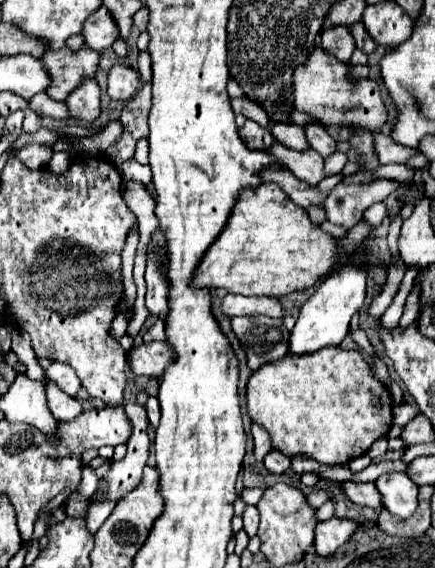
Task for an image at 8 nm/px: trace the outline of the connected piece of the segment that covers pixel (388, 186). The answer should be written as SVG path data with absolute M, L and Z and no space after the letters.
M372 181L370 185L344 185L338 183L328 199L326 199L326 213L328 221L352 229L358 221L362 221L362 213L374 205L384 201L390 193L398 189L398 181Z

